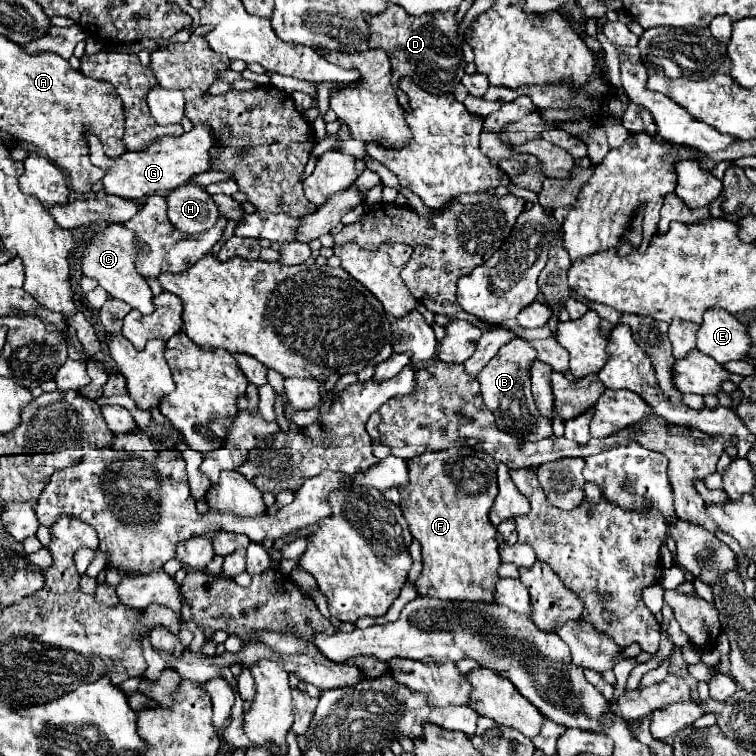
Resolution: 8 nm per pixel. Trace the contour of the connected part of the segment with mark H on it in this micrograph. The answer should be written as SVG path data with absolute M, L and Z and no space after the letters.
M186 184L184 188L176 188L176 192L166 196L166 202L168 218L180 232L196 234L212 228L218 220L218 206L202 186Z

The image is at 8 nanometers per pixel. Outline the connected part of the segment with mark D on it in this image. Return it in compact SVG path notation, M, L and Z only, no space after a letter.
M388 4L380 16L368 16L368 46L388 52L392 64L394 86L402 76L410 76L422 90L454 90L464 76L464 54L456 38L456 8L448 12L434 12L428 16L412 16L396 4Z

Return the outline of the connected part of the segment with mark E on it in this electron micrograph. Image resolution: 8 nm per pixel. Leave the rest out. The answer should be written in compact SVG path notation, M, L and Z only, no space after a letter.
M710 308L704 312L704 322L696 332L696 348L718 364L730 360L742 360L748 354L750 338L746 326L722 308Z

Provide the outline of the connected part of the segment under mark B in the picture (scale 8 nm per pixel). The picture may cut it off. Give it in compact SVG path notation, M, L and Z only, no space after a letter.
M514 338L480 370L478 382L482 390L484 404L496 416L496 426L504 432L512 432L514 436L522 436L524 440L542 440L552 436L552 426L546 416L540 416L530 392L530 362L536 360L536 350L528 346L526 340Z

